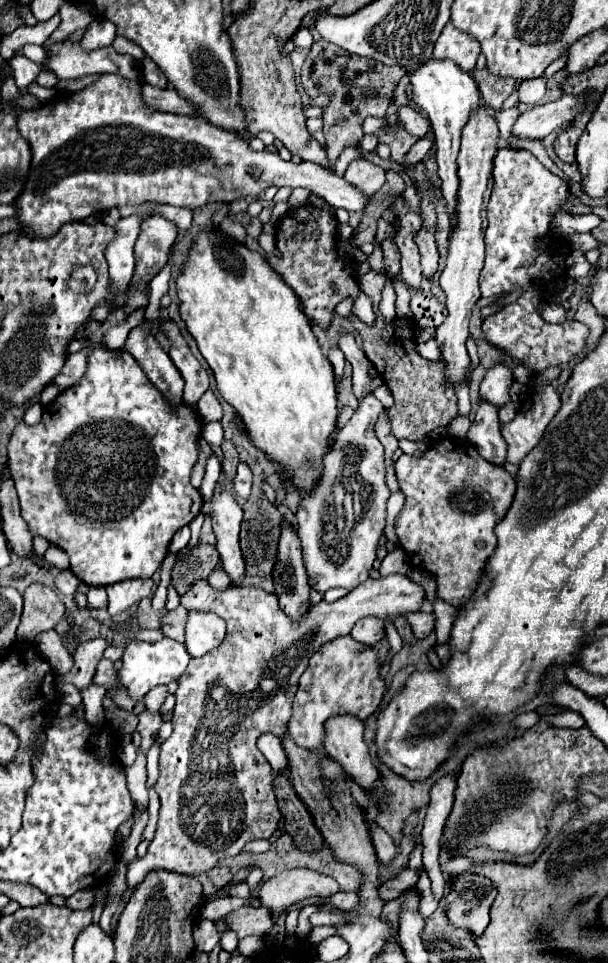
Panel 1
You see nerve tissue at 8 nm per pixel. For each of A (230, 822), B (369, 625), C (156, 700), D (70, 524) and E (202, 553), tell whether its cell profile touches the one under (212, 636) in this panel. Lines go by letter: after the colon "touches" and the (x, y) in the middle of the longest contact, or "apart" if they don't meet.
A: touches (225, 629)
B: apart
C: apart
D: apart
E: apart

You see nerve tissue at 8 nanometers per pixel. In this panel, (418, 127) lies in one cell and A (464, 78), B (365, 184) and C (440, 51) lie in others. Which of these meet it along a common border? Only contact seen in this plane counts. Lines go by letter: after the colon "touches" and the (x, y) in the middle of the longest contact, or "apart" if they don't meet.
A: touches (430, 123)
B: apart
C: apart

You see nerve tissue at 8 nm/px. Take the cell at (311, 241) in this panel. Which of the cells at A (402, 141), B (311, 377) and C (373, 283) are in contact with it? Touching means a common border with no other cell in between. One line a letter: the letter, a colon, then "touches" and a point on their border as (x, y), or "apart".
A: apart
B: touches (290, 287)
C: touches (365, 295)

